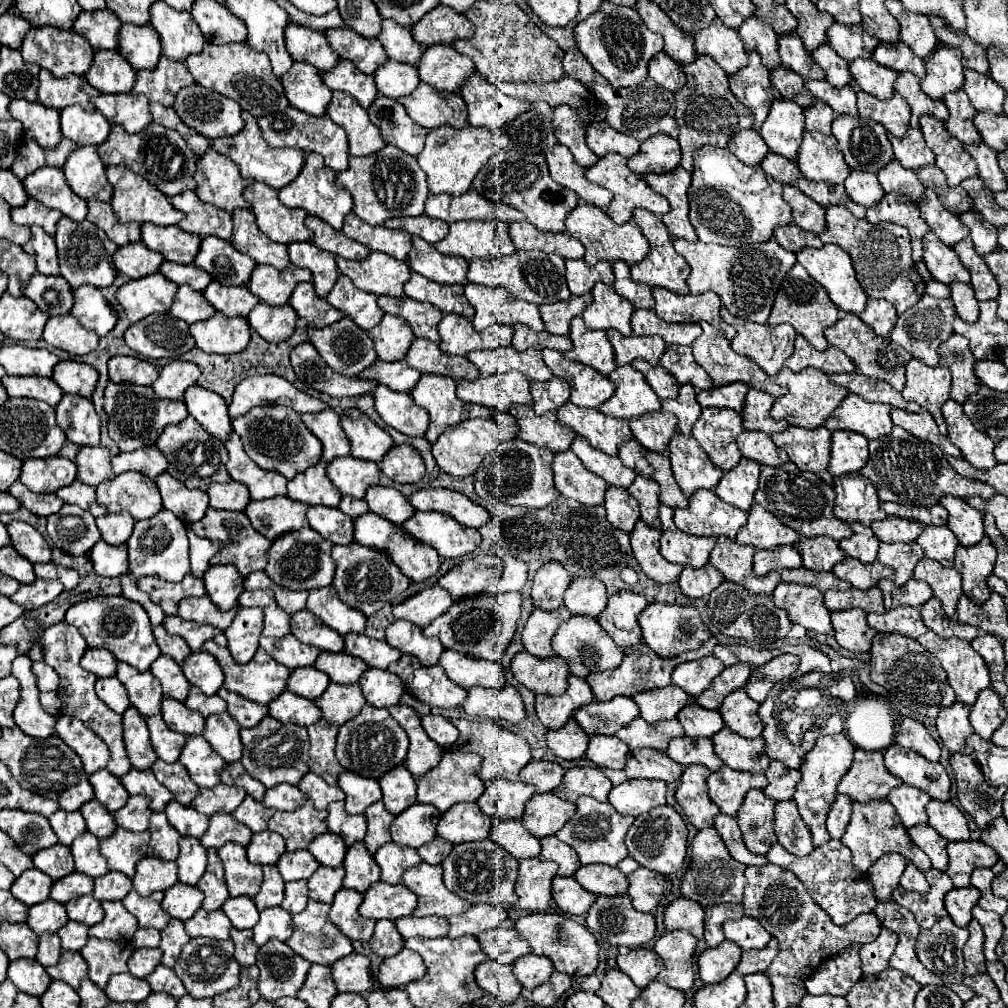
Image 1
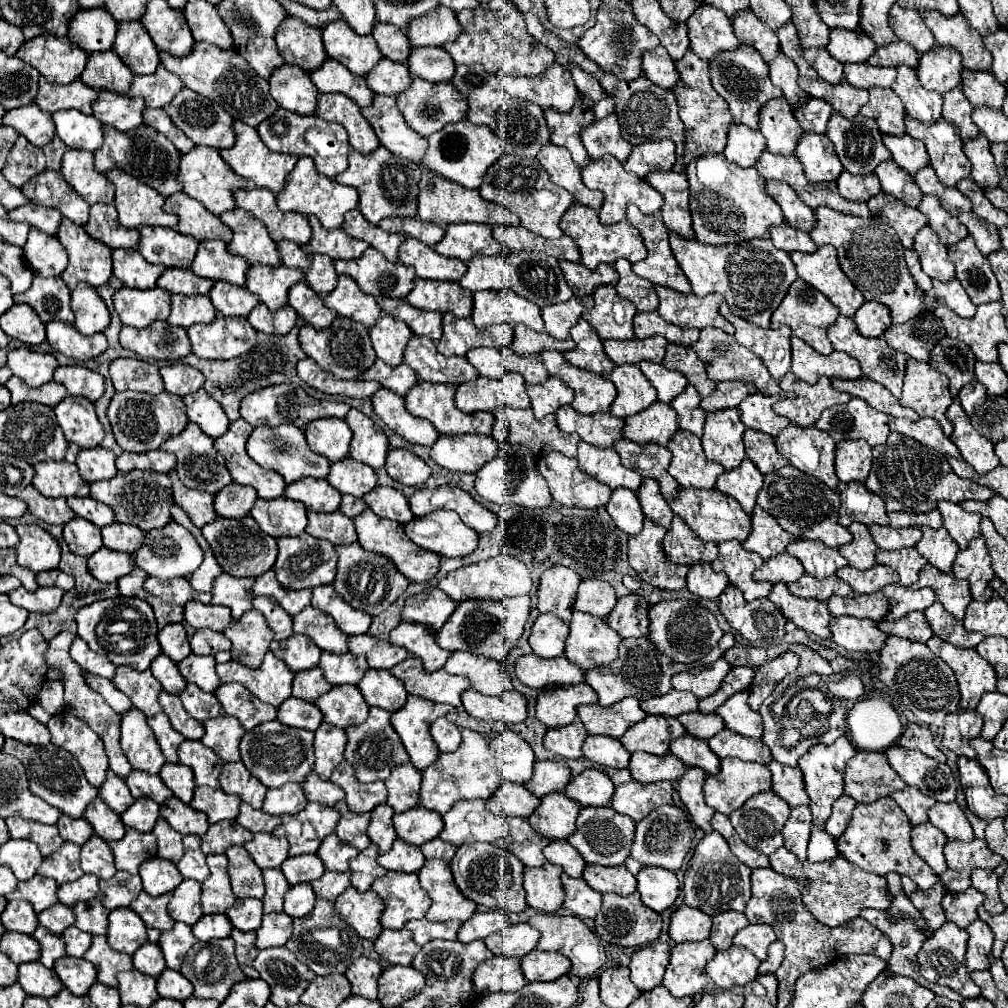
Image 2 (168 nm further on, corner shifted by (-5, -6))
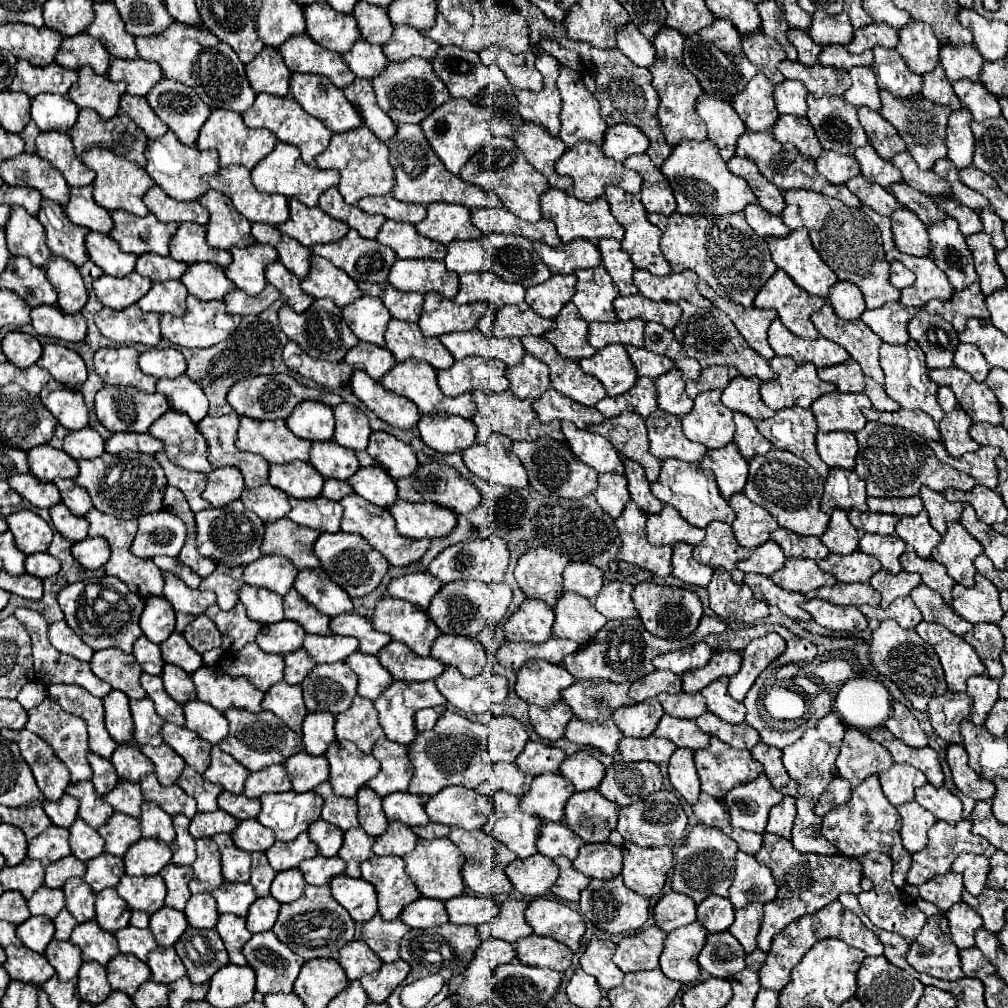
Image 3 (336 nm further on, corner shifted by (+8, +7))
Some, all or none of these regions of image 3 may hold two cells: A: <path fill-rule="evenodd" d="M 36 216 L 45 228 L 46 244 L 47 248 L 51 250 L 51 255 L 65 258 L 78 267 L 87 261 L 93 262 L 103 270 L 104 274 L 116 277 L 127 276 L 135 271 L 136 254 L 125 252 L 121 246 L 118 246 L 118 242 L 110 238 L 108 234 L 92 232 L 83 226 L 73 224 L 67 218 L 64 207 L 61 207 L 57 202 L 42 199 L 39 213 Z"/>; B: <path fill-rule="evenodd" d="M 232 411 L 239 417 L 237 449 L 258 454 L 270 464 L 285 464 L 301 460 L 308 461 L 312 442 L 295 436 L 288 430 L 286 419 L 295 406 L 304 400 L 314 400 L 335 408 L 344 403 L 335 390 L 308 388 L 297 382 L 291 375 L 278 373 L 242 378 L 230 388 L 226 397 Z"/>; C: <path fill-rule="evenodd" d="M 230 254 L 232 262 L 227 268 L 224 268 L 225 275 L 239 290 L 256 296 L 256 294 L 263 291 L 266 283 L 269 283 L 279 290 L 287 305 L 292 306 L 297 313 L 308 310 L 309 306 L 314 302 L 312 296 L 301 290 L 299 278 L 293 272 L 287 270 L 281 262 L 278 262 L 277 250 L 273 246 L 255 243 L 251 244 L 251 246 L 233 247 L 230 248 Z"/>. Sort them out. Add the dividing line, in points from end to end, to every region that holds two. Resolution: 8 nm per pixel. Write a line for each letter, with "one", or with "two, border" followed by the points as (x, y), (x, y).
A: two, border (89, 232), (84, 236), (84, 245), (89, 260)
B: two, border (240, 417), (244, 415), (260, 420), (277, 419), (279, 417), (285, 419)
C: two, border (277, 261), (272, 261), (264, 269), (266, 282)

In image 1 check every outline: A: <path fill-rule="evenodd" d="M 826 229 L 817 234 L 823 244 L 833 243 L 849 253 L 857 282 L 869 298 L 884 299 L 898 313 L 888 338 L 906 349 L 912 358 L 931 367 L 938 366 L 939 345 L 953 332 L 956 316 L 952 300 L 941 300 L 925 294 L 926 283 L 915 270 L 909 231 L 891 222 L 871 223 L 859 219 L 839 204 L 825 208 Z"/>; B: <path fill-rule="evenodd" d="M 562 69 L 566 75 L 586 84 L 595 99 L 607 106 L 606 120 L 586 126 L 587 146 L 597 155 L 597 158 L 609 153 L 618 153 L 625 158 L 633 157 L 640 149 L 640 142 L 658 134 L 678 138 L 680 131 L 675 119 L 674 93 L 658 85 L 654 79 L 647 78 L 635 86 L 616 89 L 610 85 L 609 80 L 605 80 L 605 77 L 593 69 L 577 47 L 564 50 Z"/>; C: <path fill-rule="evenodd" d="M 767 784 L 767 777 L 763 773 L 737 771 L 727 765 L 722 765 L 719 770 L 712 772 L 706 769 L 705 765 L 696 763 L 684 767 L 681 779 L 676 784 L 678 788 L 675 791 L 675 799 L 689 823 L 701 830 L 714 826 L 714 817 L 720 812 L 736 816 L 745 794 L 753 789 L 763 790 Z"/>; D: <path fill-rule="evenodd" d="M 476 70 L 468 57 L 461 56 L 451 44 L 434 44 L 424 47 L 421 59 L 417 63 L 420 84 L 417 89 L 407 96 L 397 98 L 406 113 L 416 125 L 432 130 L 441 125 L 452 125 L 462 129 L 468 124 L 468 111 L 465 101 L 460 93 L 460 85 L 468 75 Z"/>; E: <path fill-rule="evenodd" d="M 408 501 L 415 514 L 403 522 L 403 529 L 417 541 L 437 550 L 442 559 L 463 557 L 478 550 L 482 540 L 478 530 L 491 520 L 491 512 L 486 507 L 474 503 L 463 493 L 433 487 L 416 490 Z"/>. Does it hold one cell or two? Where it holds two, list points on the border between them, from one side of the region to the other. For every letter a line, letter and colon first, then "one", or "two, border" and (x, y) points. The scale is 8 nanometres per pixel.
A: two, border (924, 293), (915, 304), (898, 315)
B: two, border (606, 120), (618, 131), (634, 137), (639, 142)
C: two, border (712, 772), (705, 779), (705, 787), (709, 799), (720, 811)
D: two, border (421, 82), (431, 84), (439, 90), (459, 92)
E: two, border (415, 510), (439, 510), (449, 514), (465, 526), (478, 529)

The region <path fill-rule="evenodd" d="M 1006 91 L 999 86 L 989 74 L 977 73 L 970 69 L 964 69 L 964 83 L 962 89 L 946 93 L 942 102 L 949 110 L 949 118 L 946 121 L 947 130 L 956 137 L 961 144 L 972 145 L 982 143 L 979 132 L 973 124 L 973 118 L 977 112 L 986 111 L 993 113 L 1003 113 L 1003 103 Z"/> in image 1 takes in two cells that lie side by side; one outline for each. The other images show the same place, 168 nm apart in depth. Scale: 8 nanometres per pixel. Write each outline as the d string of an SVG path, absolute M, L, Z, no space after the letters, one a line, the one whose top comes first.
M964 69L962 90L977 112L1003 113L1006 91L989 74Z
M962 89L946 93L942 102L949 110L949 118L946 121L947 130L956 137L961 144L972 145L982 143L979 132L973 124L973 118L977 111L971 105L971 101Z

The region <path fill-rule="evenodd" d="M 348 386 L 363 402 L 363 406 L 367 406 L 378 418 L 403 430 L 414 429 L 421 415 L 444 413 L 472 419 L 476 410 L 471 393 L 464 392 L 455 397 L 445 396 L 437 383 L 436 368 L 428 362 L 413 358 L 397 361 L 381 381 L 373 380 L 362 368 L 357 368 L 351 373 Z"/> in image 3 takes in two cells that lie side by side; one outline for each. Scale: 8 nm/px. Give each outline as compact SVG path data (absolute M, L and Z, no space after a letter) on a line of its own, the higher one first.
M410 358L397 361L395 366L381 378L380 384L386 390L392 390L394 393L404 395L408 400L413 401L422 415L444 413L472 419L476 410L476 405L473 403L471 393L469 392L464 392L455 397L445 396L437 383L436 368L422 360Z
M362 368L351 373L348 386L363 402L363 406L398 429L414 429L422 415L413 401L392 390L386 390L380 381L373 380Z

